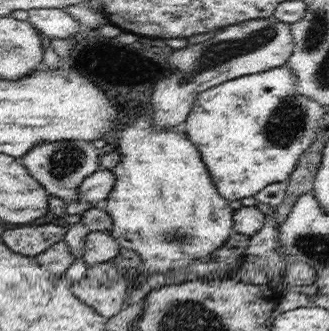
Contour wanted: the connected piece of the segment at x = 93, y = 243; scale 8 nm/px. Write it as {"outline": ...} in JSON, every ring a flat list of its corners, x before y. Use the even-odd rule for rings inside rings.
{"outline":[[93,230,86,236,84,255,87,268,107,263,119,255,120,244,109,230]]}

